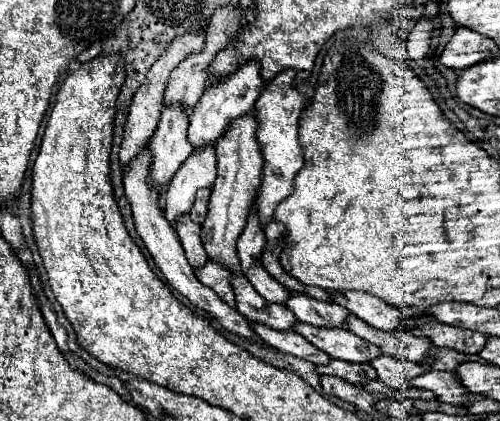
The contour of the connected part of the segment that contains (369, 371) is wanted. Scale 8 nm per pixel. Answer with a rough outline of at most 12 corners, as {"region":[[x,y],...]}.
{"region":[[332,359],[316,367],[318,375],[334,375],[364,385],[378,379],[370,363]]}

